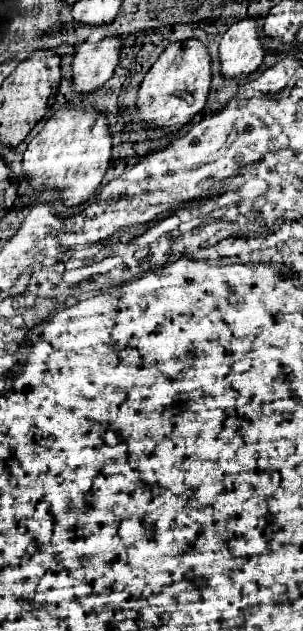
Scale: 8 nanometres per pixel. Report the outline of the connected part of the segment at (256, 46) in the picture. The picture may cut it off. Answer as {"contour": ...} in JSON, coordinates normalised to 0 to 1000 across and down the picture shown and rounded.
{"contour":[[[838,29],[772,35],[726,67],[726,101],[746,124],[785,124],[838,114],[871,95],[878,76],[858,67]]]}

